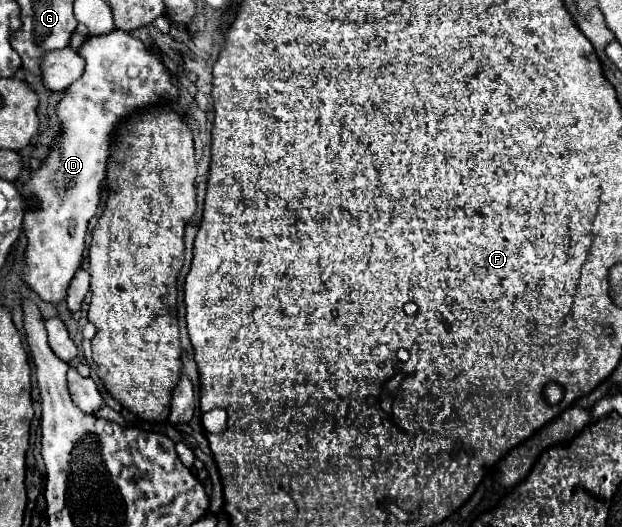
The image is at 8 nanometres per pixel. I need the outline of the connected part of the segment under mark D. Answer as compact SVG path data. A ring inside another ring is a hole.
M115 29L115 31L105 33L105 35L91 35L91 37L87 37L85 43L79 47L79 55L85 59L85 71L83 71L83 75L79 77L79 81L75 81L75 85L69 85L69 87L67 87L63 99L61 99L61 101L57 103L57 107L55 107L57 119L59 119L59 123L61 123L61 133L59 133L59 137L57 137L57 143L51 145L49 153L41 159L41 167L39 167L37 171L33 171L31 177L29 177L29 179L21 185L21 189L19 189L19 193L21 193L23 201L25 201L23 231L25 231L25 235L27 235L27 249L25 249L25 257L23 257L21 277L23 277L23 281L29 285L29 289L33 289L43 301L49 301L49 303L59 303L59 301L65 299L71 279L73 279L75 273L81 269L83 251L85 251L87 225L89 225L89 219L97 213L97 207L99 207L99 201L101 201L101 183L103 183L103 179L107 177L107 161L109 161L109 155L111 155L111 141L113 141L113 135L115 135L119 123L121 123L123 119L127 119L129 115L133 115L133 113L137 113L137 111L143 111L145 107L153 107L153 105L159 105L159 103L171 103L171 101L177 101L177 99L179 99L179 91L177 91L177 87L173 85L171 75L169 75L169 71L165 69L161 55L159 55L157 51L153 51L153 49L147 49L147 47L143 45L143 41L135 39L133 35L129 35L129 33L125 33L125 31L117 31L117 29ZM29 199L35 199L35 207L37 207L37 209L29 209Z

